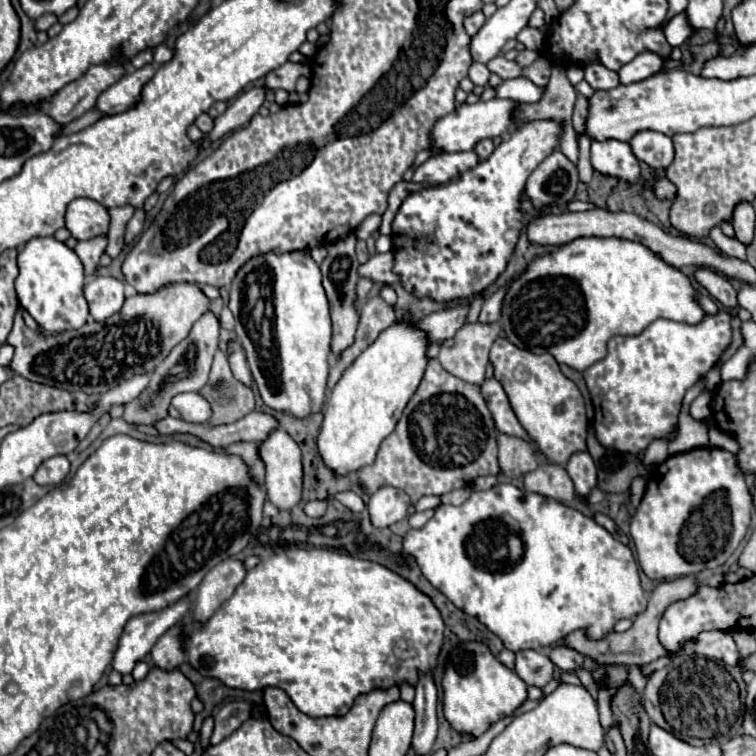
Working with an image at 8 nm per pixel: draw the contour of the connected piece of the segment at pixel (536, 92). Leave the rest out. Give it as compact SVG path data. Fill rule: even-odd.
M517 77L517 79L507 79L503 81L501 87L497 87L497 97L509 97L521 103L537 103L541 101L545 89L533 85L529 79L525 77Z

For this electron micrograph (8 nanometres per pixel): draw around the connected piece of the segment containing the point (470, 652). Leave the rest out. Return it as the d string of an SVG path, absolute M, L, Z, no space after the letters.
M479 641L459 643L449 655L443 671L443 713L451 727L459 733L485 733L495 721L511 715L525 699L527 685L517 677L515 671L507 669L487 645Z

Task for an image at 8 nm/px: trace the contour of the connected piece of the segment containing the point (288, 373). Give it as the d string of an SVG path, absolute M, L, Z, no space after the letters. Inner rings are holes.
M309 251L251 257L231 283L229 309L263 401L271 409L289 411L295 417L317 413L325 403L331 317L321 285L321 269Z

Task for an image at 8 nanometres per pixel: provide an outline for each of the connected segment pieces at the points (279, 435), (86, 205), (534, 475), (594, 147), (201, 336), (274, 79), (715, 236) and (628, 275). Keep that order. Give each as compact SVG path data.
M275 429L259 449L267 465L265 489L273 505L297 505L303 493L303 465L299 445L281 429Z
M79 197L67 205L65 225L75 239L91 239L109 231L109 213L97 201Z
M543 461L539 469L527 473L525 477L525 491L539 493L557 501L571 501L575 499L573 481L561 465Z
M593 141L591 143L591 165L593 169L629 181L639 181L639 161L625 141Z
M207 311L199 321L195 321L191 333L177 347L173 347L173 351L165 357L165 361L153 371L149 387L135 401L125 405L123 419L131 425L133 423L153 425L157 419L167 417L167 407L177 393L201 391L201 387L207 383L217 343L219 343L219 319L211 311Z
M285 63L279 69L271 71L265 75L265 87L275 91L275 89L285 89L287 93L295 93L295 83L301 75L309 77L309 67L301 65L301 63Z
M715 225L711 231L709 231L709 237L713 239L713 243L725 253L725 255L731 255L731 257L739 257L739 259L745 259L745 245L735 239L735 237L727 237L719 225Z
M581 237L559 247L555 253L535 259L527 265L527 271L511 283L501 311L503 331L513 345L537 355L549 353L559 363L565 363L577 371L585 371L593 363L601 361L607 353L607 341L611 337L639 335L659 317L687 325L701 323L705 311L697 301L697 289L685 273L673 265L667 265L645 245L617 237Z

